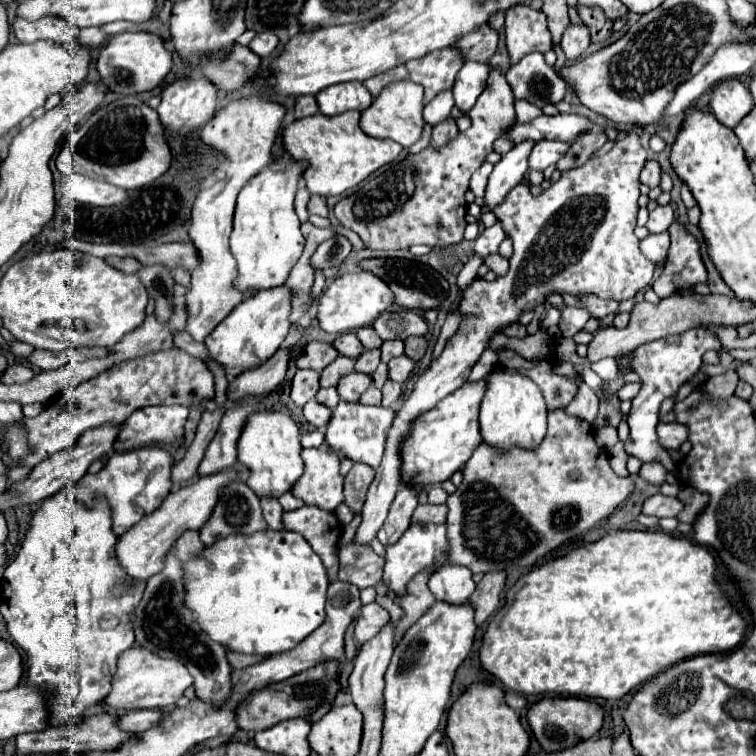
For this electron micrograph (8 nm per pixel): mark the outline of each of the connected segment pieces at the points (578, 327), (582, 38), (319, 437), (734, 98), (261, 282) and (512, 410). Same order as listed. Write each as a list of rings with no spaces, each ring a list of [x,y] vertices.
[[[566,306],[561,311],[561,317],[559,328],[562,337],[572,338],[583,329],[586,322],[591,318],[591,314],[585,309]]]
[[[570,21],[570,25],[566,27],[566,31],[562,35],[562,41],[560,41],[560,47],[566,53],[566,59],[576,61],[586,51],[588,45],[590,45],[590,29]]]
[[[318,429],[308,431],[302,435],[300,443],[302,443],[302,447],[320,447],[324,443],[324,431],[318,431]]]
[[[738,79],[722,81],[714,89],[714,95],[710,101],[710,109],[714,117],[730,129],[734,129],[750,113],[752,107],[754,107],[752,95],[748,87],[744,87]]]
[[[270,159],[270,163],[258,175],[254,175],[250,183],[246,183],[236,203],[230,249],[238,261],[236,287],[242,293],[250,289],[262,291],[282,285],[290,273],[290,267],[294,267],[304,249],[300,221],[294,211],[294,197],[298,181],[306,171],[308,163],[288,159],[280,171],[272,169],[274,163],[278,163],[278,159]]]
[[[522,373],[486,375],[486,393],[480,405],[480,433],[496,449],[522,447],[534,449],[546,435],[546,401],[536,383]]]

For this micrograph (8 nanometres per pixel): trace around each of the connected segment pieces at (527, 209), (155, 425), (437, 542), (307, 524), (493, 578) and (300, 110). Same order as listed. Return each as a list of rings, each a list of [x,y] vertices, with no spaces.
[[[626,135],[622,141],[618,141],[604,157],[592,159],[584,163],[582,167],[568,169],[560,175],[556,183],[552,183],[546,191],[542,191],[538,197],[532,195],[528,185],[514,187],[504,203],[494,209],[496,217],[502,221],[502,229],[510,235],[514,243],[514,253],[510,257],[510,269],[504,277],[496,277],[494,281],[486,281],[476,277],[466,291],[462,293],[462,299],[458,303],[458,313],[462,315],[462,321],[458,325],[458,331],[448,339],[442,355],[432,361],[432,365],[418,377],[414,391],[408,399],[404,399],[402,407],[396,413],[396,419],[392,423],[392,429],[388,431],[386,451],[382,457],[380,467],[376,469],[376,477],[368,489],[368,497],[362,509],[362,523],[354,535],[354,543],[358,545],[370,545],[376,533],[380,531],[382,523],[386,521],[388,509],[394,501],[396,489],[400,487],[400,443],[410,433],[412,421],[422,415],[424,411],[430,411],[440,399],[454,393],[464,385],[468,379],[474,363],[480,359],[480,355],[488,349],[490,339],[502,331],[508,325],[518,323],[520,315],[526,311],[534,311],[536,305],[546,303],[546,297],[552,293],[568,293],[568,295],[596,295],[600,299],[614,299],[614,301],[626,301],[634,299],[650,281],[654,273],[654,263],[646,259],[640,253],[638,237],[634,235],[636,227],[636,215],[638,215],[638,197],[640,197],[640,169],[646,163],[646,151],[642,149],[636,135]]]
[[[181,405],[138,409],[122,423],[114,451],[120,453],[144,445],[172,445],[184,437],[188,414],[188,409]]]
[[[420,523],[412,525],[398,543],[386,547],[386,565],[384,565],[384,581],[388,583],[390,591],[394,591],[398,597],[404,595],[406,583],[422,569],[430,567],[432,563],[442,565],[440,561],[444,559],[444,549],[446,549],[446,527],[436,525],[436,523]]]
[[[304,505],[300,509],[284,513],[282,525],[288,531],[300,533],[310,543],[310,547],[320,555],[330,581],[336,581],[338,557],[334,555],[334,551],[336,551],[338,537],[342,533],[342,527],[336,515],[330,511],[322,511],[318,507]]]
[[[490,571],[478,583],[470,595],[470,603],[476,607],[476,625],[482,625],[500,605],[500,593],[506,583],[506,571]]]
[[[302,95],[296,99],[296,107],[294,107],[294,117],[302,119],[308,115],[316,115],[318,113],[318,103],[312,95]]]

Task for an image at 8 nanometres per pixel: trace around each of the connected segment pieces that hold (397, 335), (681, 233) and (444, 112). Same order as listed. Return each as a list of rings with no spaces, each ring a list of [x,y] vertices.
[[[386,311],[374,321],[374,329],[382,339],[406,339],[412,335],[426,335],[428,323],[416,311]]]
[[[674,221],[670,225],[672,245],[662,275],[652,283],[652,289],[660,297],[670,297],[680,291],[692,291],[694,285],[706,283],[706,267],[700,259],[698,241],[690,235],[684,225]]]
[[[442,91],[440,95],[436,95],[426,107],[424,107],[424,121],[428,125],[438,125],[442,121],[446,121],[450,117],[450,111],[454,107],[454,99],[452,99],[452,91]]]

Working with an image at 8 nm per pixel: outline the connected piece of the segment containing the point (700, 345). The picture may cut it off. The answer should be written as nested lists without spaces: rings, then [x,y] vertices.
[[[690,329],[690,331],[684,331],[682,335],[668,335],[668,337],[650,341],[650,343],[646,343],[646,345],[642,345],[630,353],[630,355],[634,355],[634,373],[638,373],[638,377],[642,381],[642,389],[632,399],[632,409],[630,409],[630,415],[626,419],[630,425],[630,437],[624,443],[628,455],[640,459],[642,463],[658,461],[668,471],[676,469],[676,463],[670,457],[670,453],[662,451],[662,447],[656,443],[656,431],[654,429],[660,421],[660,415],[658,415],[660,403],[666,397],[674,395],[682,383],[686,383],[690,377],[694,377],[698,373],[698,369],[702,365],[702,355],[708,349],[714,349],[718,353],[721,365],[724,367],[728,367],[734,361],[728,352],[722,351],[718,339],[708,329]]]

